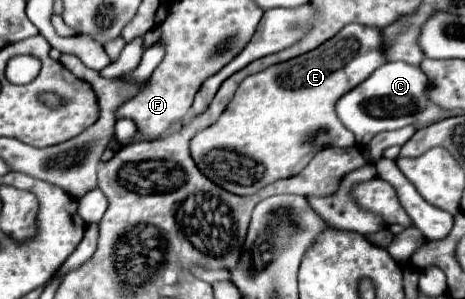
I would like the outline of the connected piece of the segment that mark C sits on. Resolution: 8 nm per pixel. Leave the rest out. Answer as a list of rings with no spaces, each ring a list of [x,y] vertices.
[[[388,62],[372,72],[368,80],[344,94],[336,104],[336,114],[344,126],[354,132],[356,142],[364,146],[382,130],[398,130],[406,124],[414,124],[416,114],[428,104],[428,78],[420,66],[408,62]]]

